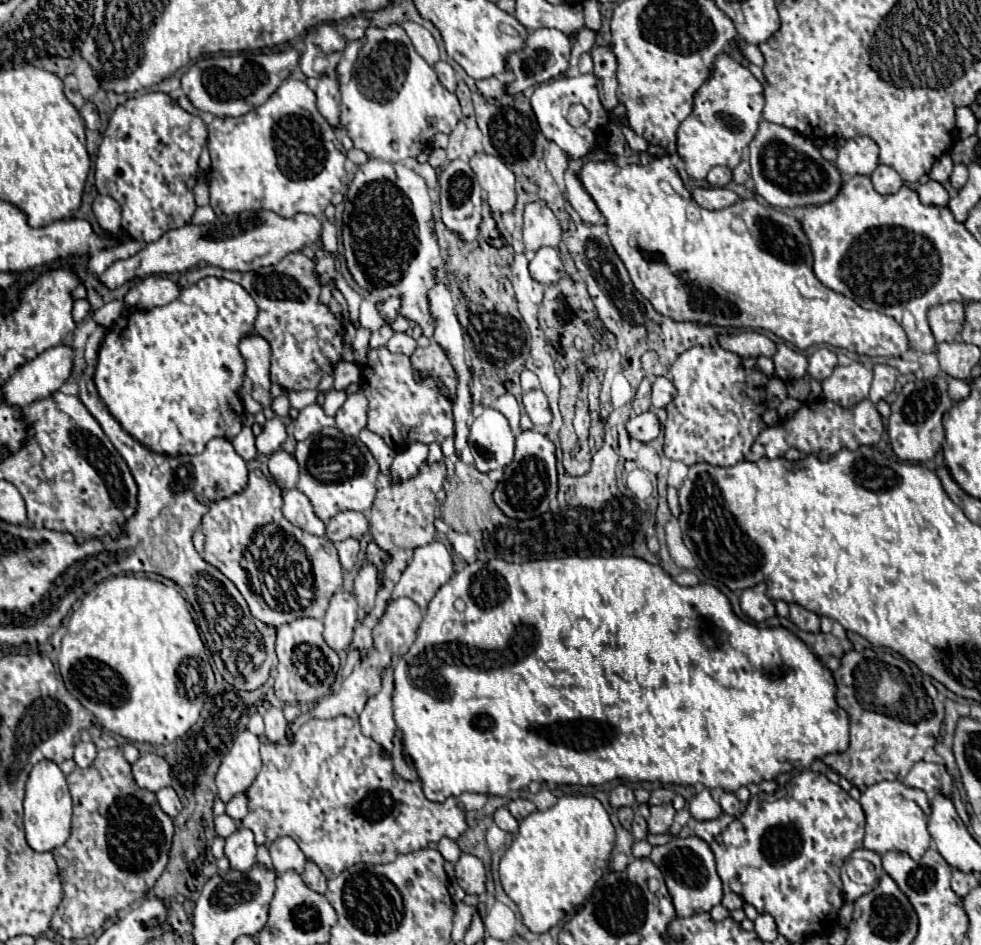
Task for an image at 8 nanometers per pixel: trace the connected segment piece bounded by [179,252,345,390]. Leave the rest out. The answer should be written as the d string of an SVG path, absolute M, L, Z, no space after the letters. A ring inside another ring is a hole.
M293 252L285 256L279 264L261 268L255 272L229 272L217 266L203 266L189 270L179 278L179 286L191 286L205 276L227 278L241 284L259 306L259 316L253 324L251 334L261 336L271 346L271 382L279 384L283 390L309 390L317 388L323 376L333 374L335 366L341 362L345 350L345 328L339 318L321 304L321 282L315 272L315 260L307 258L303 252ZM273 274L281 274L287 280L267 280Z

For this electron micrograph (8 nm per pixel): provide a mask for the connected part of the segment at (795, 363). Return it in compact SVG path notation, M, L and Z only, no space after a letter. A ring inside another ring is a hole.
M779 344L777 352L773 356L775 362L775 376L783 382L793 382L805 376L807 372L807 356L799 350L789 348L787 344Z

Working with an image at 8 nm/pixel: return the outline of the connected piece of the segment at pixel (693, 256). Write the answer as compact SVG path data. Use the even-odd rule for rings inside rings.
M669 156L655 158L647 166L627 164L623 168L613 160L589 160L579 170L579 180L605 216L611 244L629 270L635 288L659 314L679 322L695 320L721 328L763 328L799 350L823 342L867 356L903 356L911 348L905 330L895 318L877 310L865 310L815 278L809 242L799 220L791 214L761 206L757 200L741 200L741 216L747 230L737 234L731 228L735 216L731 208L709 212L695 202L693 220L691 192L683 186Z

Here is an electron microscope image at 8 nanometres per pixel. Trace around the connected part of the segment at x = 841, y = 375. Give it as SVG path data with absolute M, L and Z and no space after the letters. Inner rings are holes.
M851 362L847 366L835 366L833 374L821 382L821 388L827 400L851 408L869 396L871 380L873 370L865 368L861 362Z

